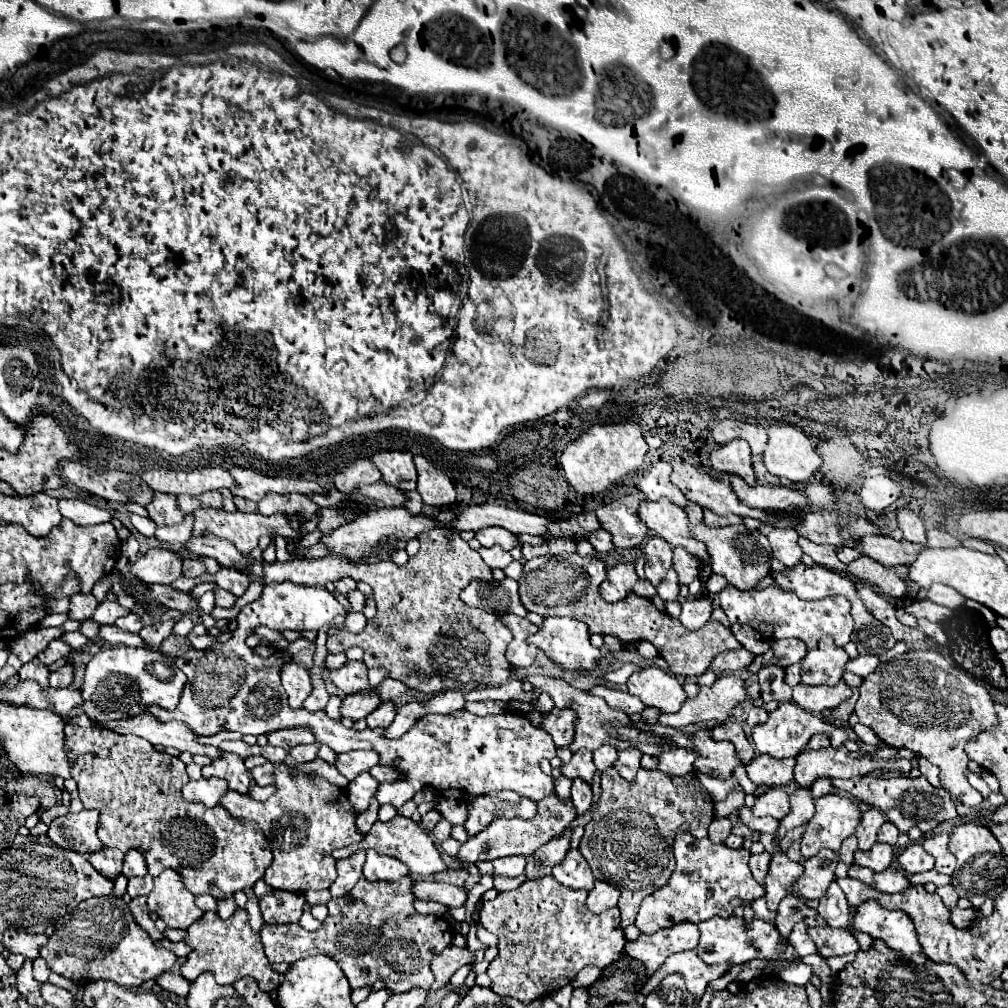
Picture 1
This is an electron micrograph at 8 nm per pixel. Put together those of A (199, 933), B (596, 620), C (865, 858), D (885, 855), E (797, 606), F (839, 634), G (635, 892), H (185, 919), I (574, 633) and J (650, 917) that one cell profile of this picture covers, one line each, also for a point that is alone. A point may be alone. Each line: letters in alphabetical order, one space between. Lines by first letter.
A
B
C D
E F
G
H
I
J

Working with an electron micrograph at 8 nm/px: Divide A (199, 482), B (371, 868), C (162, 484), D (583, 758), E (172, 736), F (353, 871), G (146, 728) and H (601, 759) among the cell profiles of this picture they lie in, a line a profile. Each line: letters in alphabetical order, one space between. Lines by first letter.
A C
B
D
E G
F
H

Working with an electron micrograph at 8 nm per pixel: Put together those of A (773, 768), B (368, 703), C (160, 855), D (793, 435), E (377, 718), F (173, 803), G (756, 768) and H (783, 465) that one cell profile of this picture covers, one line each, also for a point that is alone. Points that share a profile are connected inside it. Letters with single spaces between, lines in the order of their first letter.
A G
B
C F
D H
E

